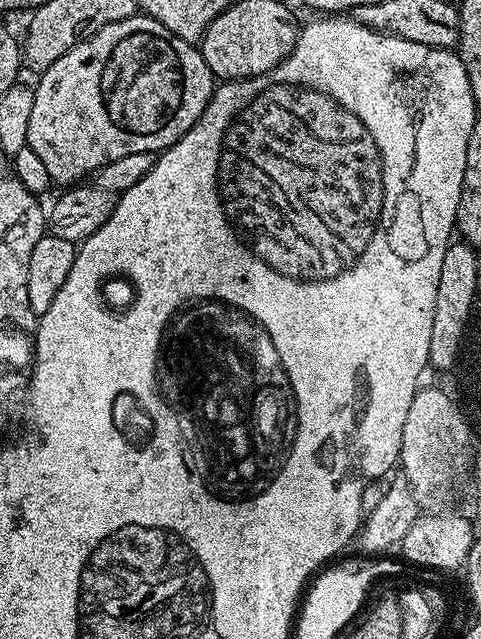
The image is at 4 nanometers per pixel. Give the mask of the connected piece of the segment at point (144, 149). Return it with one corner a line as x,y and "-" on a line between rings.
134,16
99,28
90,38
63,52
35,82
27,145
43,160
54,183
73,184
109,162
132,153
164,152
201,119
215,89
215,75
207,68
200,49
175,36
159,20

